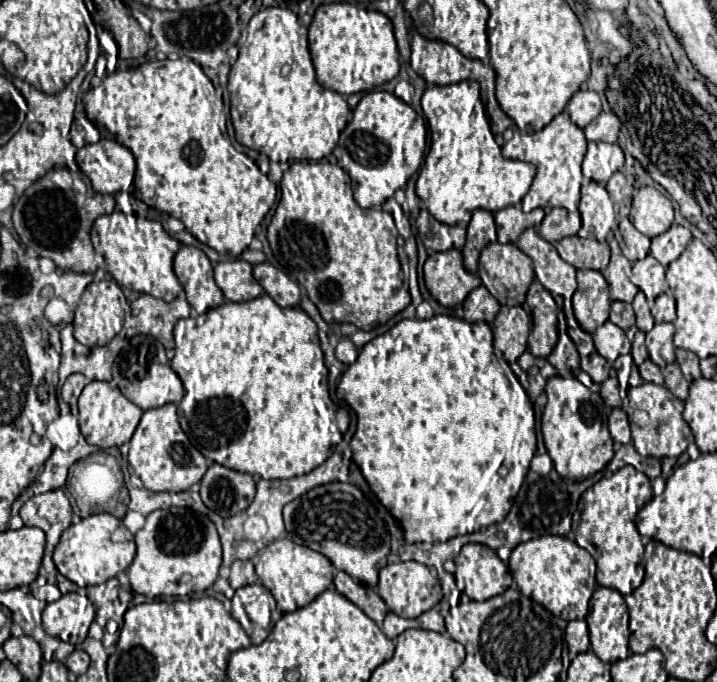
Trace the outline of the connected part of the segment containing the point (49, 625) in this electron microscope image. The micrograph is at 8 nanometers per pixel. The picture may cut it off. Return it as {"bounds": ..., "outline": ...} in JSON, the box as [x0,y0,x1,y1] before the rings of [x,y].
{"bounds":[42,592,94,646],"outline":[[[78,592],[64,594],[60,600],[48,604],[42,612],[44,632],[74,646],[84,642],[92,620],[94,606],[86,596]]]}

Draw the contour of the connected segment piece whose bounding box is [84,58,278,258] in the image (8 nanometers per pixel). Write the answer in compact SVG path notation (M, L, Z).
M178 58L178 60L164 60L164 62L160 62L160 60L150 60L150 62L144 62L144 64L138 66L138 68L120 70L120 72L114 72L114 74L110 74L110 76L106 76L98 88L92 88L92 90L86 92L86 96L84 96L84 106L86 106L86 116L88 116L88 120L92 120L92 122L96 122L96 124L102 124L120 144L124 144L126 148L132 150L132 154L134 154L134 158L136 158L134 188L140 192L138 198L140 198L142 202L146 202L150 208L162 210L162 212L166 212L166 214L170 214L170 216L182 220L184 226L186 226L186 230L188 230L192 236L196 236L202 244L214 248L216 252L226 252L226 254L238 258L238 256L242 254L242 250L248 248L248 244L250 244L252 238L254 238L254 232L256 232L258 224L264 220L264 216L268 214L268 210L270 210L275 203L278 185L268 180L266 174L260 172L260 168L256 166L254 160L250 160L246 154L238 152L238 150L232 146L232 142L230 142L226 130L228 117L224 114L222 94L222 89L212 86L210 78L208 78L208 76L202 72L202 68L200 68L196 62L192 62L192 60L180 60L180 58Z

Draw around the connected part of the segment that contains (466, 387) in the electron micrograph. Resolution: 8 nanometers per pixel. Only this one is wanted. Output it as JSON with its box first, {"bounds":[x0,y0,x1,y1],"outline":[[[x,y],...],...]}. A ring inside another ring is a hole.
{"bounds":[337,314,537,544],"outline":[[[440,314],[430,320],[420,320],[420,318],[400,320],[386,334],[370,340],[360,350],[356,362],[344,370],[342,380],[337,387],[337,395],[340,399],[348,402],[358,416],[358,428],[356,428],[354,438],[350,440],[350,448],[354,454],[352,458],[360,466],[372,492],[388,508],[388,512],[400,522],[408,544],[412,544],[412,538],[416,542],[432,542],[434,544],[434,542],[446,542],[456,536],[472,534],[484,526],[502,522],[506,518],[506,514],[510,512],[512,500],[518,494],[518,490],[526,478],[528,466],[536,454],[537,435],[533,403],[530,402],[521,385],[521,381],[528,381],[528,375],[517,362],[513,362],[509,367],[512,376],[498,364],[498,360],[494,356],[493,334],[489,324],[485,322],[470,323],[464,319]]]}

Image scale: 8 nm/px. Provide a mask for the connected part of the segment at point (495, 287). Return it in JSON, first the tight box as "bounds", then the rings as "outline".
{"bounds":[477,244,534,306],"outline":[[[488,244],[479,257],[477,274],[482,280],[482,284],[494,296],[500,304],[506,306],[518,306],[524,304],[526,292],[530,282],[534,280],[534,268],[532,260],[514,244]]]}

